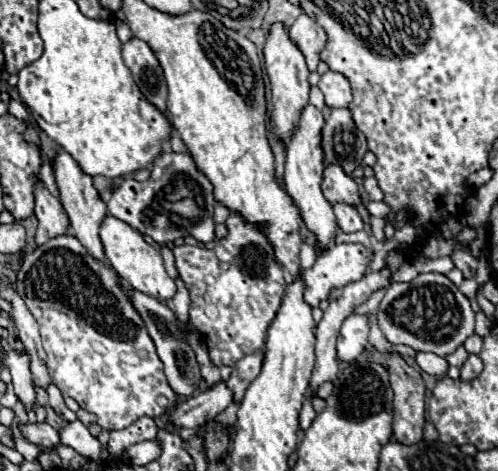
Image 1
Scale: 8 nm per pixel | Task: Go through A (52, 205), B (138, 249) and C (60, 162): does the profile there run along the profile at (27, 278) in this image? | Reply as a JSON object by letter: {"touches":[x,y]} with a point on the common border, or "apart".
{"A":{"touches":[52,237]},"B":{"touches":[114,270]},"C":{"touches":[86,249]}}

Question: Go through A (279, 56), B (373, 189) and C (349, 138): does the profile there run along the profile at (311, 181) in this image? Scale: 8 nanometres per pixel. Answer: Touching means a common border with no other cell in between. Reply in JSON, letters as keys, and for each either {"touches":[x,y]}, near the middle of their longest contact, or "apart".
{"A":{"touches":[296,122]},"B":"apart","C":{"touches":[322,143]}}

